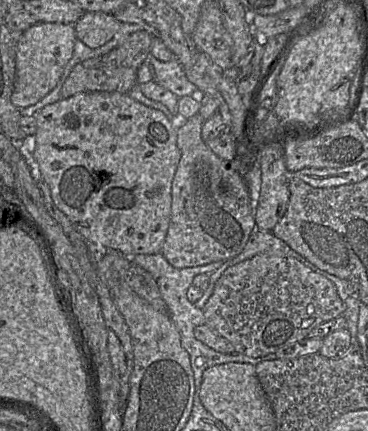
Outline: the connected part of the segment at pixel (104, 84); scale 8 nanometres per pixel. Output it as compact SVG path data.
M142 29L130 34L109 53L87 59L73 67L61 89L61 98L69 98L81 92L128 93L137 84L139 67L150 54L152 36Z

